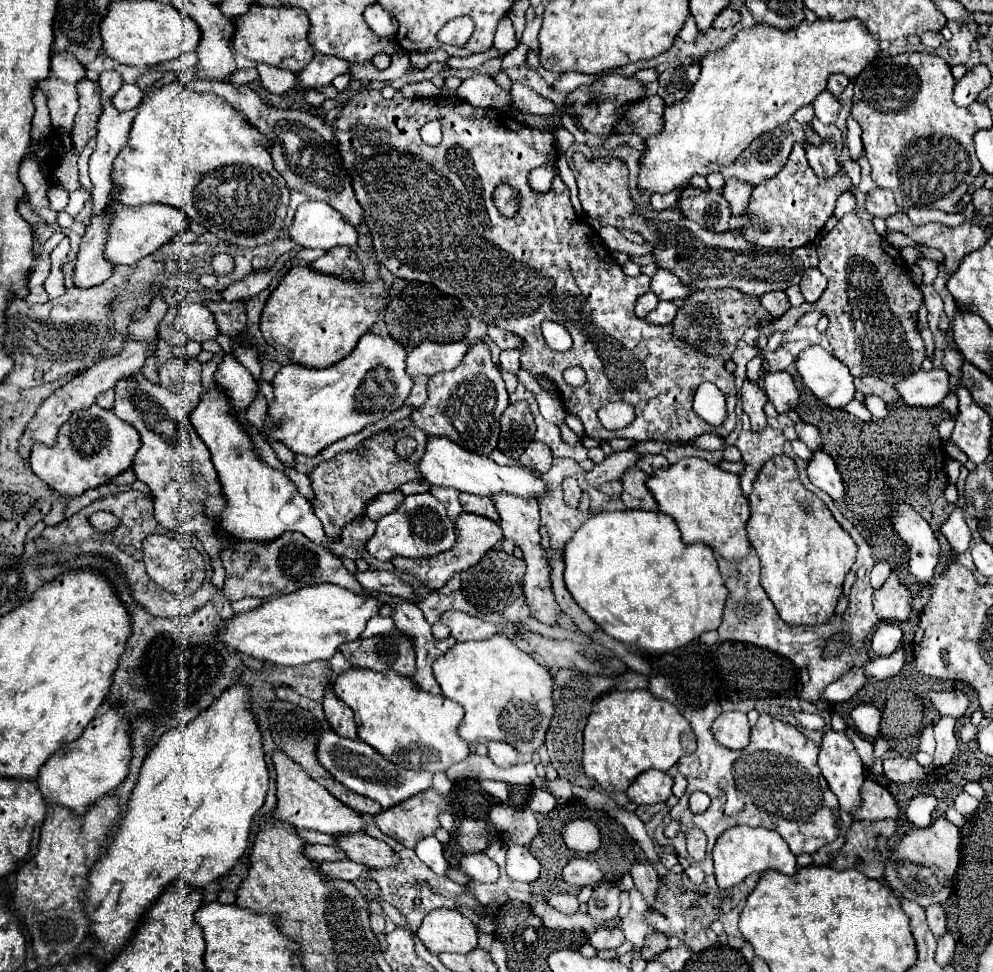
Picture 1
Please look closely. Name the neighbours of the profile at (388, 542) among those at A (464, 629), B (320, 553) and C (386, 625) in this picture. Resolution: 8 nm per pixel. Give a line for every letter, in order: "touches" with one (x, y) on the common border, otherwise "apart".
A: apart
B: apart
C: apart

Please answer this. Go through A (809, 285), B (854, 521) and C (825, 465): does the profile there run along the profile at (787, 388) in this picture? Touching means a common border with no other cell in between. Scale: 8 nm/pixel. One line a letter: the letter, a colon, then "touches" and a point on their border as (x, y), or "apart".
A: apart
B: touches (798, 393)
C: apart

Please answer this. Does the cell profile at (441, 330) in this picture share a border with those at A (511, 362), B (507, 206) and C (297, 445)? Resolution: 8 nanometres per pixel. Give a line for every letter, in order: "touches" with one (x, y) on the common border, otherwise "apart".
A: apart
B: apart
C: touches (398, 341)

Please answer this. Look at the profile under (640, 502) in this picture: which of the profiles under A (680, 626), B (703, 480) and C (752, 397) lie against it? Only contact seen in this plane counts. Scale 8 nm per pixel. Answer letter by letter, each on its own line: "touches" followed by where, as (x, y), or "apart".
A: touches (642, 509)
B: touches (652, 493)
C: apart

